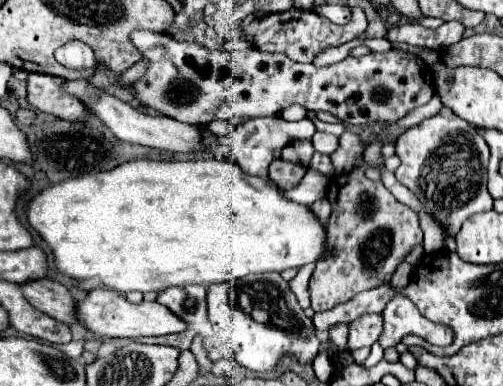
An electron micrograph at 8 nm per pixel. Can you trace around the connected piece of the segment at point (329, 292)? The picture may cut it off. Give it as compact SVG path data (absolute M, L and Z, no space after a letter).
M434 92L432 100L424 104L422 108L412 110L402 120L390 124L384 134L380 134L364 152L364 164L352 168L346 174L346 182L342 184L336 202L332 206L332 214L328 220L328 244L334 248L334 256L328 260L322 260L316 264L316 270L310 280L310 296L312 296L312 308L316 312L324 312L328 308L334 308L338 304L344 304L352 300L358 292L376 288L376 284L384 284L384 280L390 280L396 266L402 262L402 258L416 246L422 244L420 236L420 224L416 220L416 214L400 204L382 182L372 182L366 178L368 168L380 168L384 166L382 158L382 146L388 140L396 140L400 134L404 134L408 128L420 124L420 120L434 116L440 112L442 100L438 92Z

